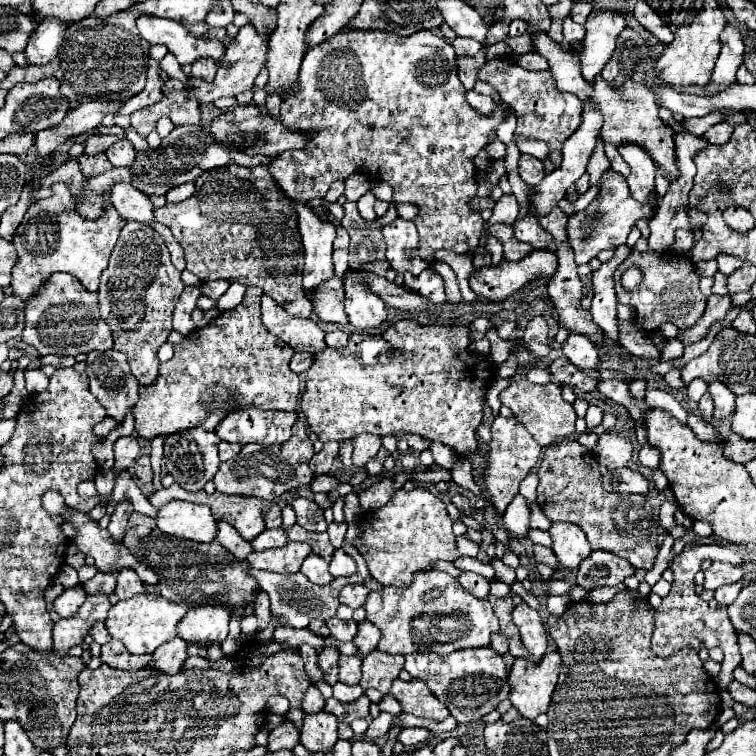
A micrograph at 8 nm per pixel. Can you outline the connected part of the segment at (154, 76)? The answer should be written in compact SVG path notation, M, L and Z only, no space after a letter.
M149 59L146 87L122 105L120 115L132 115L134 111L138 111L142 107L148 107L148 105L154 105L162 99L162 85L164 83L158 81L158 73L160 73L160 65L154 59Z

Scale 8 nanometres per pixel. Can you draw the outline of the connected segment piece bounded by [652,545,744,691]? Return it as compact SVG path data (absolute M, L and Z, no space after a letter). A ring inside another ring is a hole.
M724 545L686 547L680 555L676 555L672 559L672 565L670 565L676 581L672 583L672 589L664 597L662 605L654 609L656 615L654 615L652 651L658 657L668 657L668 655L672 655L672 653L676 653L678 649L684 649L684 647L690 647L690 649L696 649L696 651L720 647L724 651L724 667L718 673L718 683L720 683L720 689L724 691L734 681L732 673L740 665L740 649L738 649L738 637L736 637L734 627L730 625L730 619L728 619L728 613L726 613L726 605L720 605L715 599L704 601L696 593L694 575L700 571L700 565L702 565L704 559L726 561L726 563L732 563L732 565L740 565L744 561L740 553L736 553L734 549L724 547Z

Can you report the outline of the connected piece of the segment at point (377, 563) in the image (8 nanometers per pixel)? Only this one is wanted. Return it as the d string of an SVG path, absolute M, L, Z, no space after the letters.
M420 485L412 491L396 491L384 507L364 513L358 527L360 535L354 547L364 555L372 579L382 585L408 587L414 573L430 571L438 561L456 561L462 557L456 549L452 519L448 517L444 501Z

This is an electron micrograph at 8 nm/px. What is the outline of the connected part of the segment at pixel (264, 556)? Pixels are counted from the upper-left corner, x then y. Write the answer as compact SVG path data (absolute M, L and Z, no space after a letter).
M288 541L282 549L268 549L268 551L252 551L248 559L250 567L274 571L274 573L296 573L302 561L312 553L308 543L294 543Z

